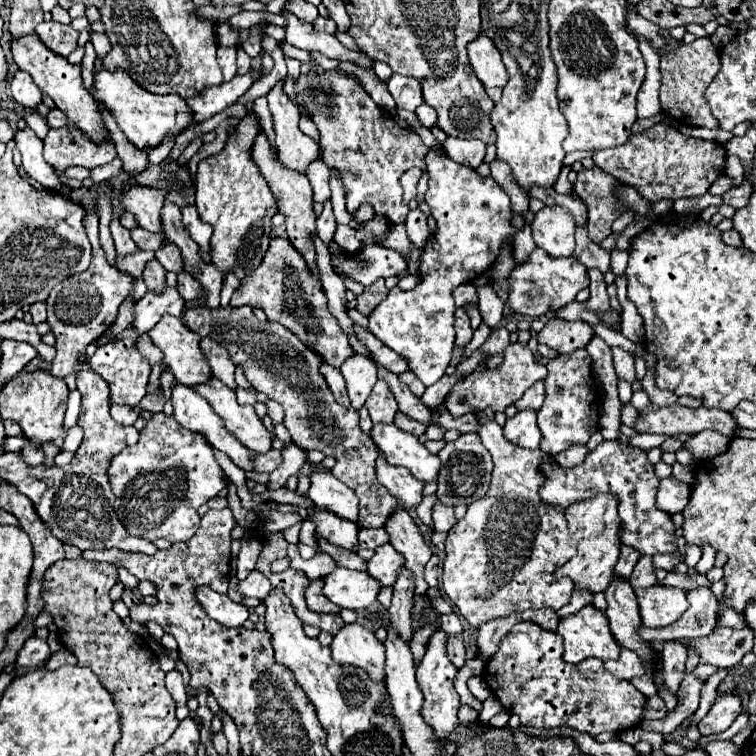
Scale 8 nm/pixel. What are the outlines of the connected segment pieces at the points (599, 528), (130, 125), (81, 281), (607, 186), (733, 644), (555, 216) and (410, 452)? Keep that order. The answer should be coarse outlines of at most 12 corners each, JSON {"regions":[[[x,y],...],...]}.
{"regions":[[[611,494],[567,508],[581,530],[577,554],[555,578],[603,592],[619,558],[617,502]],[[123,70],[95,74],[109,106],[139,150],[193,126],[181,96],[151,94]],[[97,214],[83,218],[91,266],[47,298],[57,336],[49,372],[109,330],[133,278],[99,244]],[[581,168],[575,192],[589,210],[589,238],[603,240],[615,222],[617,180]],[[749,626],[691,638],[703,662],[733,668],[753,652]],[[543,206],[531,224],[549,256],[571,256],[575,218],[567,208]],[[395,424],[371,438],[393,466],[437,482],[441,460]]]}

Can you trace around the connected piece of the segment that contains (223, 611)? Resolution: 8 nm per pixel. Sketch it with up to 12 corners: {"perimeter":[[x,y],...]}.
{"perimeter":[[201,588],[201,606],[229,628],[249,618],[243,604]]}

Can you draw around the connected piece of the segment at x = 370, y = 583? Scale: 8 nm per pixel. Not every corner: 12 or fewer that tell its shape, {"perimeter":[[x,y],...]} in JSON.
{"perimeter":[[335,568],[323,594],[339,608],[365,610],[381,584],[365,572]]}

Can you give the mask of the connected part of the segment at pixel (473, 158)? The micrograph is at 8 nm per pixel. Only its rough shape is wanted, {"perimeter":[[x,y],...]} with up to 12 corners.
{"perimeter":[[447,138],[453,162],[477,168],[485,156],[479,140]]}

